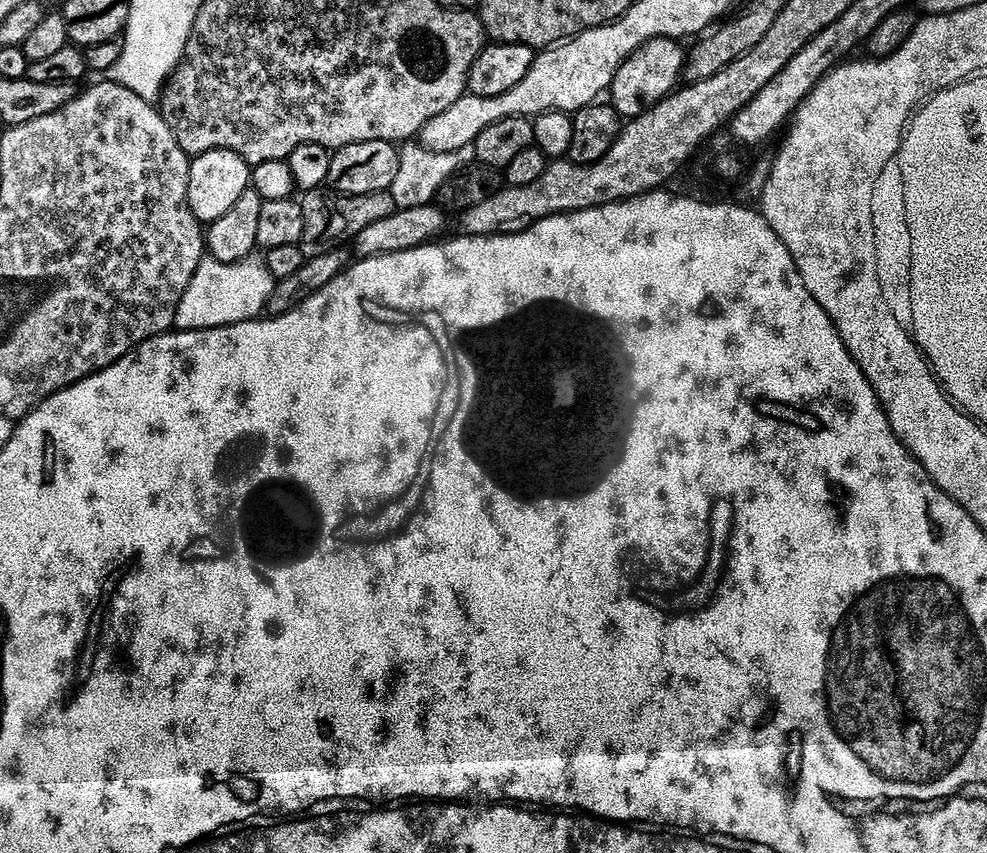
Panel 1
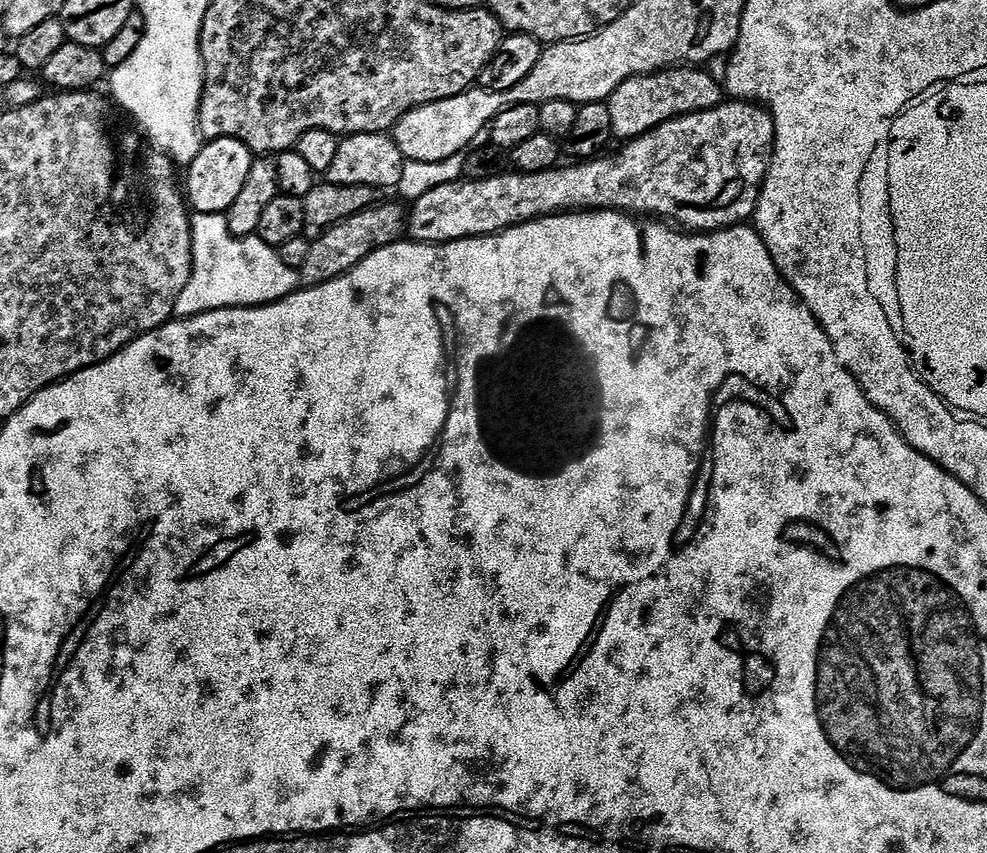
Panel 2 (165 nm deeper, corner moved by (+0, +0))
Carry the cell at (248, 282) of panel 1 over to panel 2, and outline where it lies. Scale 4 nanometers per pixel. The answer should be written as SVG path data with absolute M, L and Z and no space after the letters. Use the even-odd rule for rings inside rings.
M195 213L192 221L192 273L190 282L186 282L186 290L178 294L175 315L197 316L223 308L258 308L261 304L272 304L276 300L286 298L291 292L301 287L300 274L297 269L286 266L282 262L279 251L271 248L260 237L235 236L230 234L227 215Z

